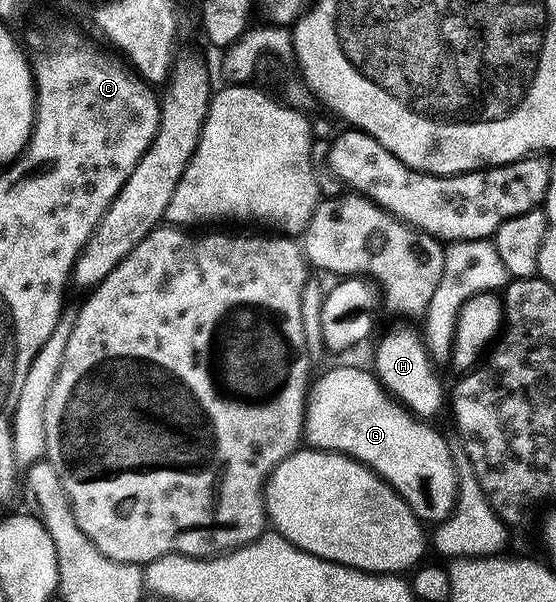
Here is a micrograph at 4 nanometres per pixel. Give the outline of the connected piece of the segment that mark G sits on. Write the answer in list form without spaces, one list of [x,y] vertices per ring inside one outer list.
[[[335,368],[332,372],[325,373],[320,380],[318,377],[318,379],[312,383],[307,398],[307,412],[303,422],[306,443],[310,445],[312,449],[321,452],[335,452],[339,456],[347,456],[349,459],[355,460],[359,464],[364,464],[367,468],[372,468],[373,471],[414,510],[415,515],[419,517],[424,525],[430,526],[431,524],[431,526],[438,526],[450,519],[458,504],[459,480],[457,466],[454,464],[456,449],[453,445],[451,446],[450,442],[447,441],[437,429],[431,428],[435,426],[432,426],[428,421],[408,412],[407,409],[380,384],[377,376],[373,375],[370,371],[367,372],[362,372],[359,368]]]

